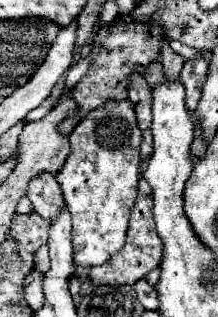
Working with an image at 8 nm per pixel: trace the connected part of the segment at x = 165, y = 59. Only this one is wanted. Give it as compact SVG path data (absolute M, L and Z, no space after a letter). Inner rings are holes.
M164 41L162 49L160 49L160 55L162 55L162 65L164 65L164 73L170 77L170 79L178 79L178 73L184 65L184 59L180 55L176 55Z

